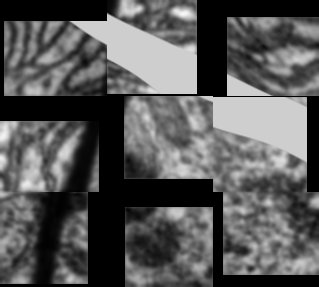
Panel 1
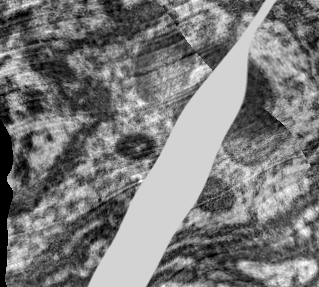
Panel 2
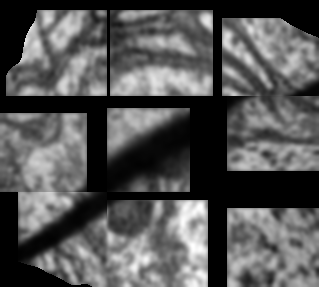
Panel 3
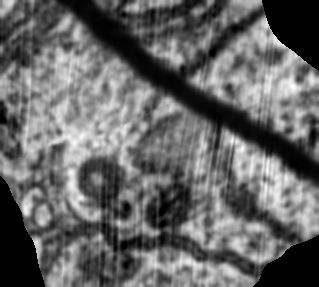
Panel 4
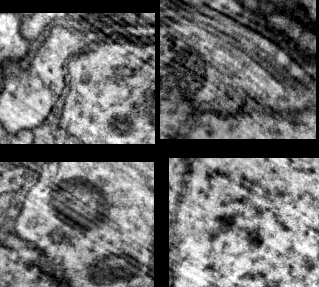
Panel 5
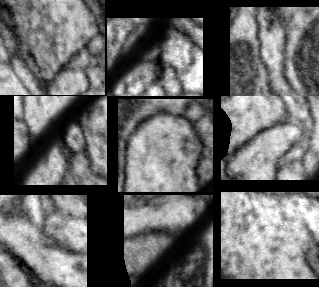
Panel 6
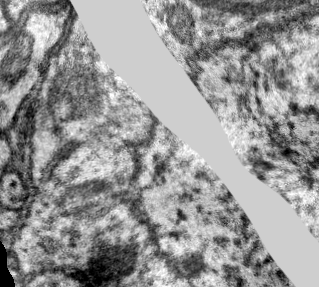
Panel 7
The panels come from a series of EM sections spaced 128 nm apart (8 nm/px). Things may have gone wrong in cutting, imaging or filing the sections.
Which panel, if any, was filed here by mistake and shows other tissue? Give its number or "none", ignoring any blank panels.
6

